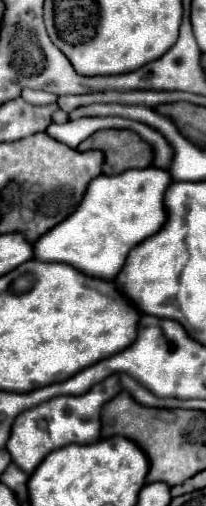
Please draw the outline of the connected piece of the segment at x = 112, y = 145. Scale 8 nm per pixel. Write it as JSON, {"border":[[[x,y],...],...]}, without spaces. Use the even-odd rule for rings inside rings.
{"border":[[[103,129],[85,139],[77,151],[99,149],[105,153],[105,175],[119,175],[127,169],[143,169],[153,161],[153,149],[129,129]]]}

